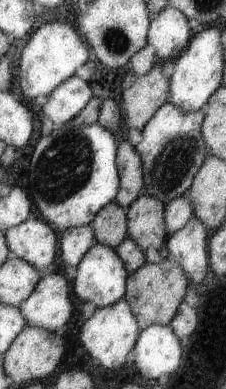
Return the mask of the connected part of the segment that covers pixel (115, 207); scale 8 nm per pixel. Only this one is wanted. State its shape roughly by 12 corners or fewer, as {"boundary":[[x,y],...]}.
{"boundary":[[105,205],[91,225],[113,248],[129,237],[127,208]]}

